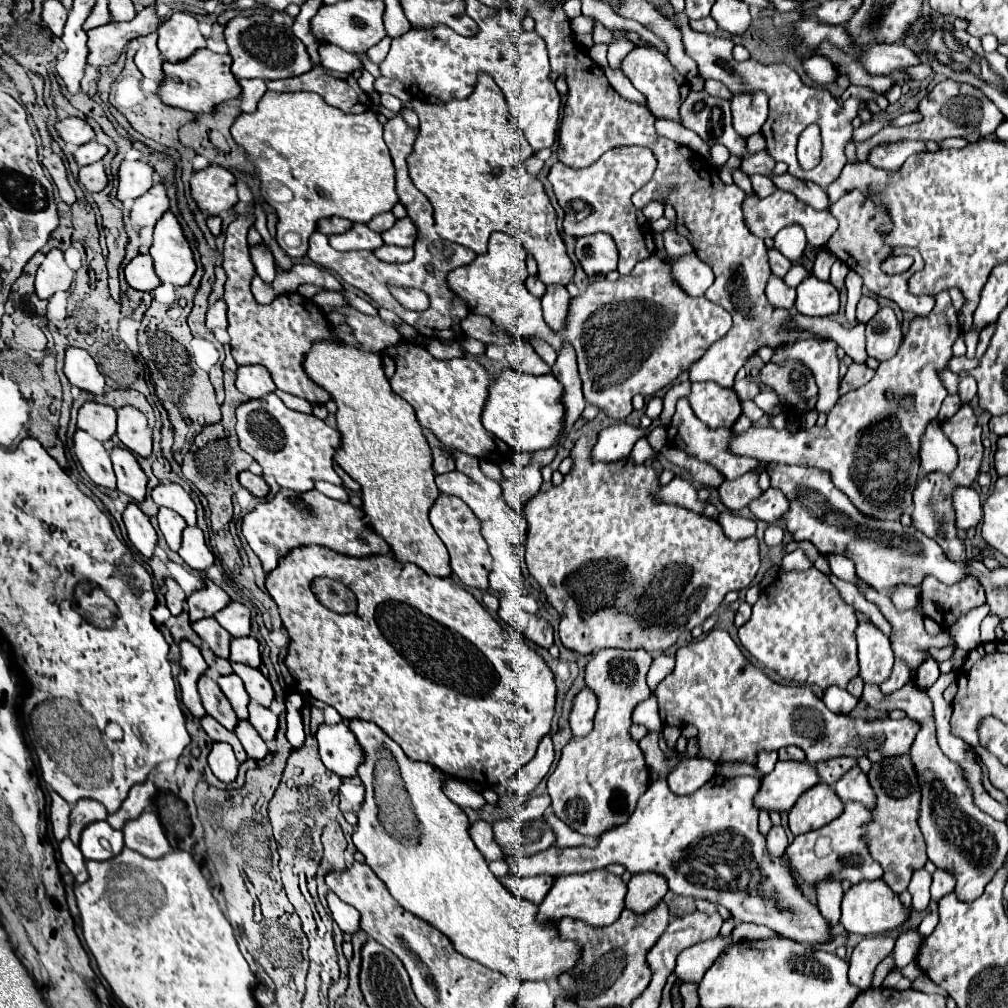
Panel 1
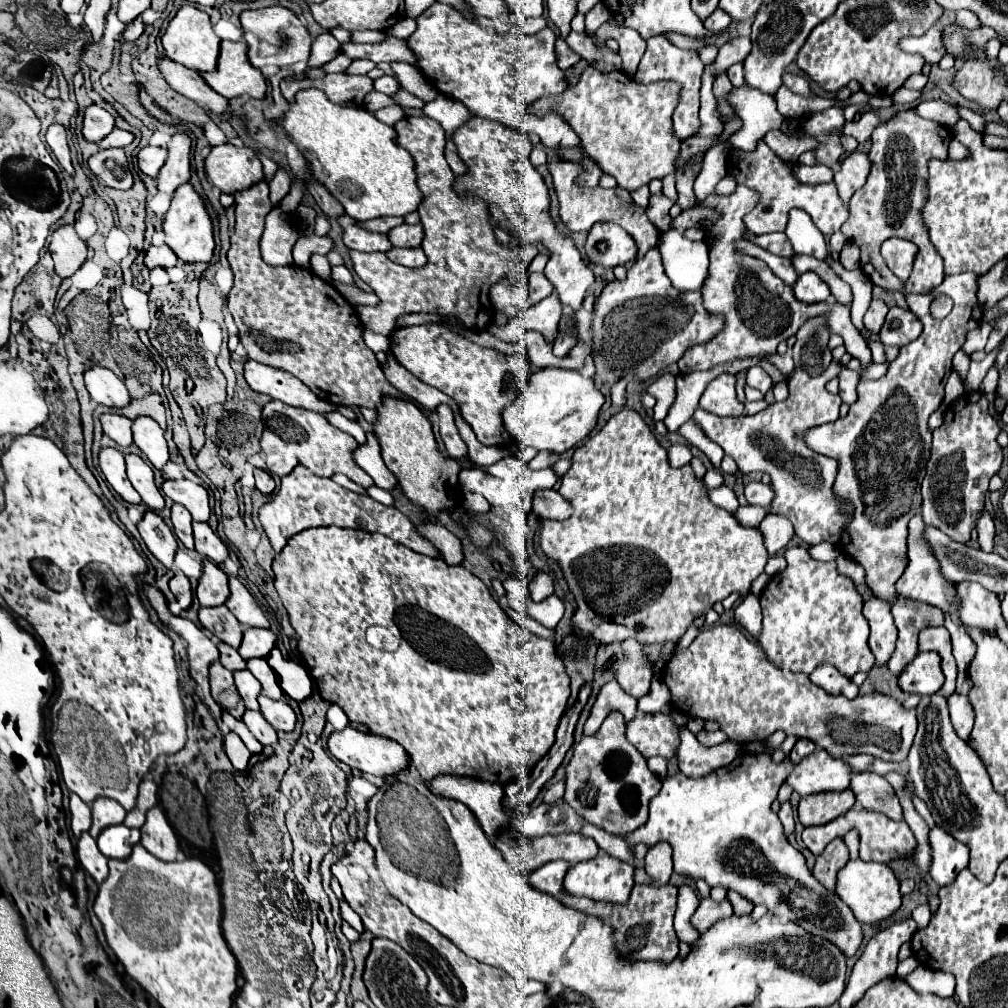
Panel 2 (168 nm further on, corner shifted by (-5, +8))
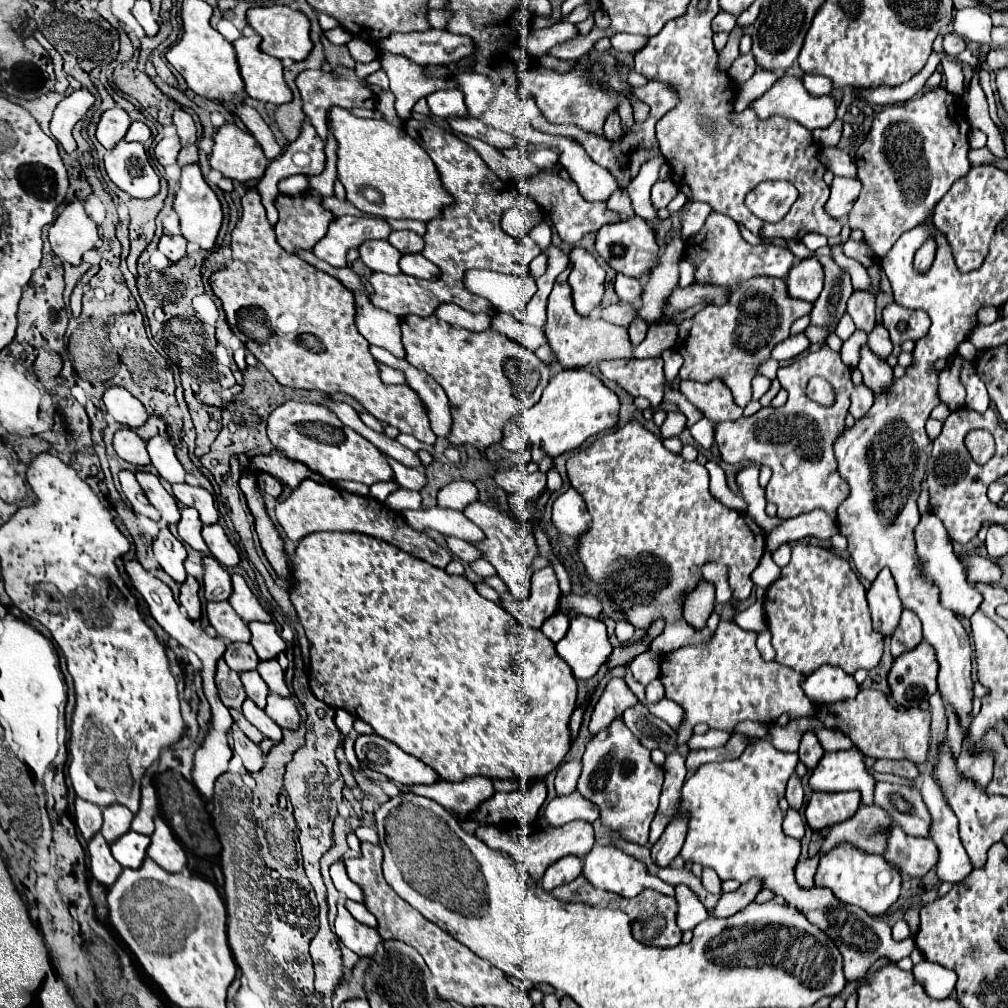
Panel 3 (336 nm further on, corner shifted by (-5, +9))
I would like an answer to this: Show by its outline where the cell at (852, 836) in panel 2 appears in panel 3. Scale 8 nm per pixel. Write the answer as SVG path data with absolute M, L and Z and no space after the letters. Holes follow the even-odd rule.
M853 750L825 752L815 770L809 776L809 786L813 792L861 792L861 802L865 806L873 804L875 780L863 764L863 754Z

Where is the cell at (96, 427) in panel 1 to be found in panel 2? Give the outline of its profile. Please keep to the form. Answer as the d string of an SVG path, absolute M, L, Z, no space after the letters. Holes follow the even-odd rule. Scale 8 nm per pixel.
M119 413L103 415L101 417L103 431L109 435L119 447L129 447L133 443L133 433L131 433L131 421Z

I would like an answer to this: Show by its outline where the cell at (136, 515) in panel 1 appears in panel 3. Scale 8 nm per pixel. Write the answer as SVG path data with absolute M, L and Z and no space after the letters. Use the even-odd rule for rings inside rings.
M167 526L159 528L159 534L153 540L153 554L157 558L157 562L161 564L161 568L177 582L181 584L185 580L185 568L183 568L183 560L187 556L185 546L181 544L181 540L177 540Z

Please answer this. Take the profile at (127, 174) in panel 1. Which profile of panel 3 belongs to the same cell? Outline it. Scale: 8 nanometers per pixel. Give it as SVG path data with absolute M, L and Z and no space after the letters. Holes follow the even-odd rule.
M171 136L171 138L163 138L155 150L153 150L153 158L161 164L161 166L169 166L175 164L175 156L179 154L179 138Z

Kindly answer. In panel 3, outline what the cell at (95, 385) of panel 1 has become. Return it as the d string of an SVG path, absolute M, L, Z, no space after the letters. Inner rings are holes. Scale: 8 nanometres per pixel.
M109 386L103 392L103 402L107 406L107 414L129 428L141 426L149 416L143 404L123 386Z

